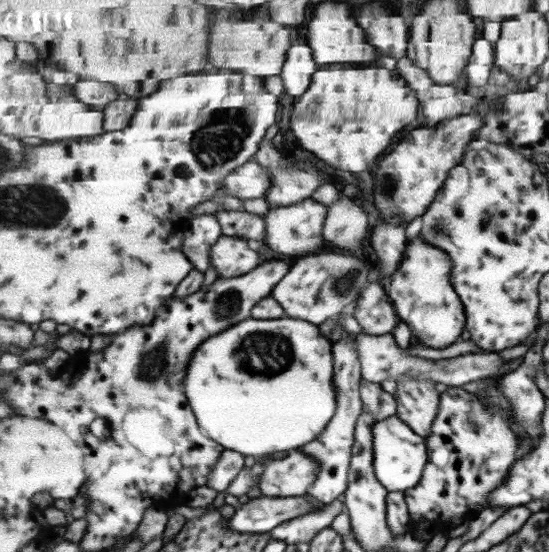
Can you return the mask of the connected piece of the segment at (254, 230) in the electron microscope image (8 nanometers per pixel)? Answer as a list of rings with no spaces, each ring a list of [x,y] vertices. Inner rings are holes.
[[[245,210],[239,211],[218,211],[216,214],[224,235],[242,238],[243,240],[254,239],[254,241],[266,241],[266,219],[248,213]]]

